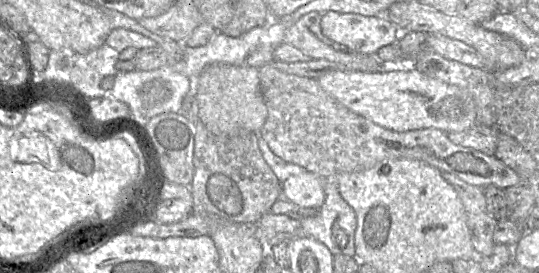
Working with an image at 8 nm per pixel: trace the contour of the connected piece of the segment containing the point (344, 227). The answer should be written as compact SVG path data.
M325 178L325 200L312 214L299 219L300 234L323 243L333 255L355 256L355 230L357 219L354 210L342 198L334 178Z

